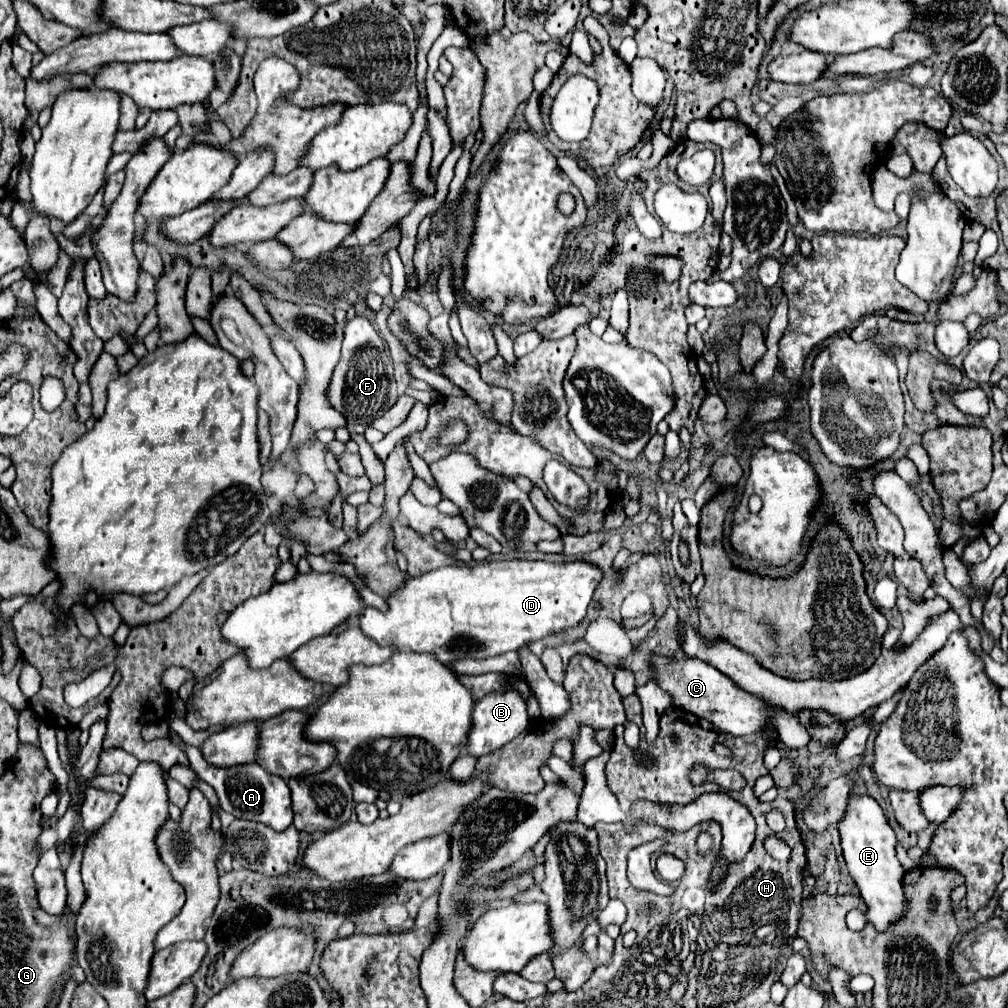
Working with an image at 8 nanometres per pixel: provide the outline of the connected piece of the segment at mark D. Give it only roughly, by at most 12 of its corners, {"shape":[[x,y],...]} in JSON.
{"shape":[[585,560],[409,578],[361,630],[445,666],[577,626]]}

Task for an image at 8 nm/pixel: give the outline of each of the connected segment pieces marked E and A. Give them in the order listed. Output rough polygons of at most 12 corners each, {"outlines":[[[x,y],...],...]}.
{"outlines":[[[855,796],[839,822],[867,920],[907,914],[897,836],[879,802]],[[185,754],[235,818],[281,832],[293,822],[291,790],[257,762],[221,768]]]}

